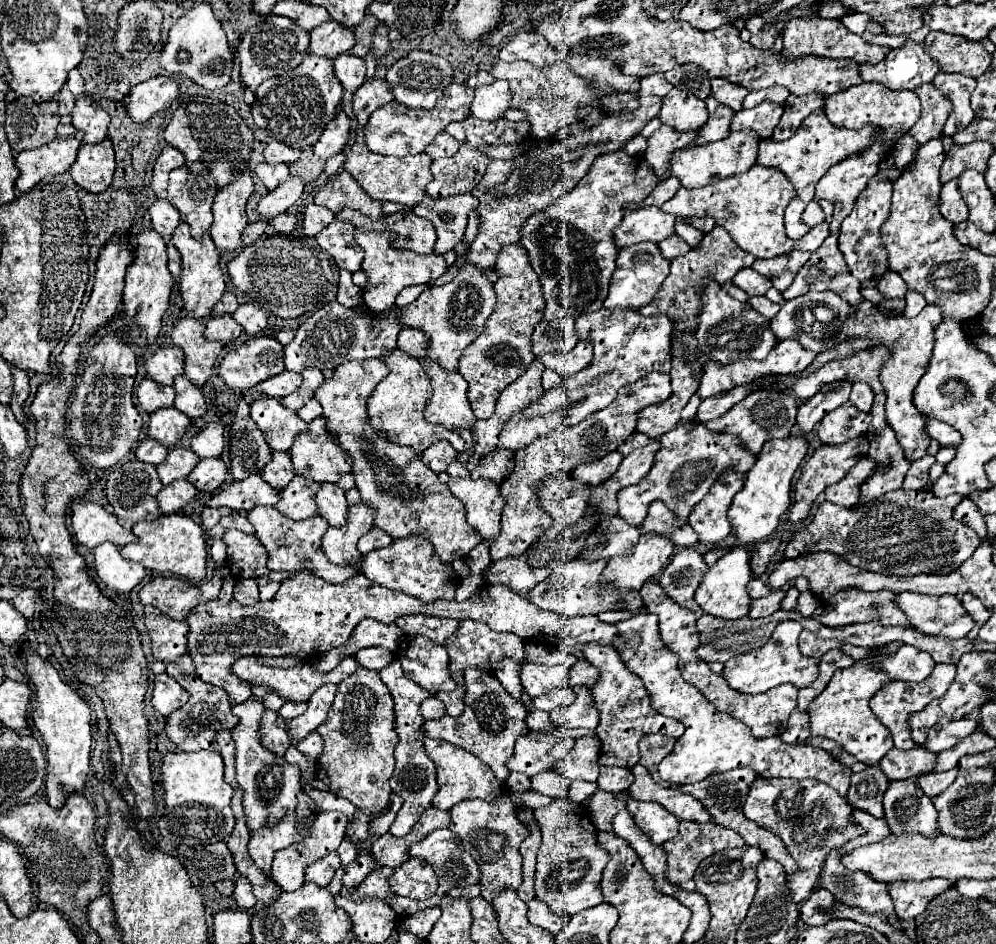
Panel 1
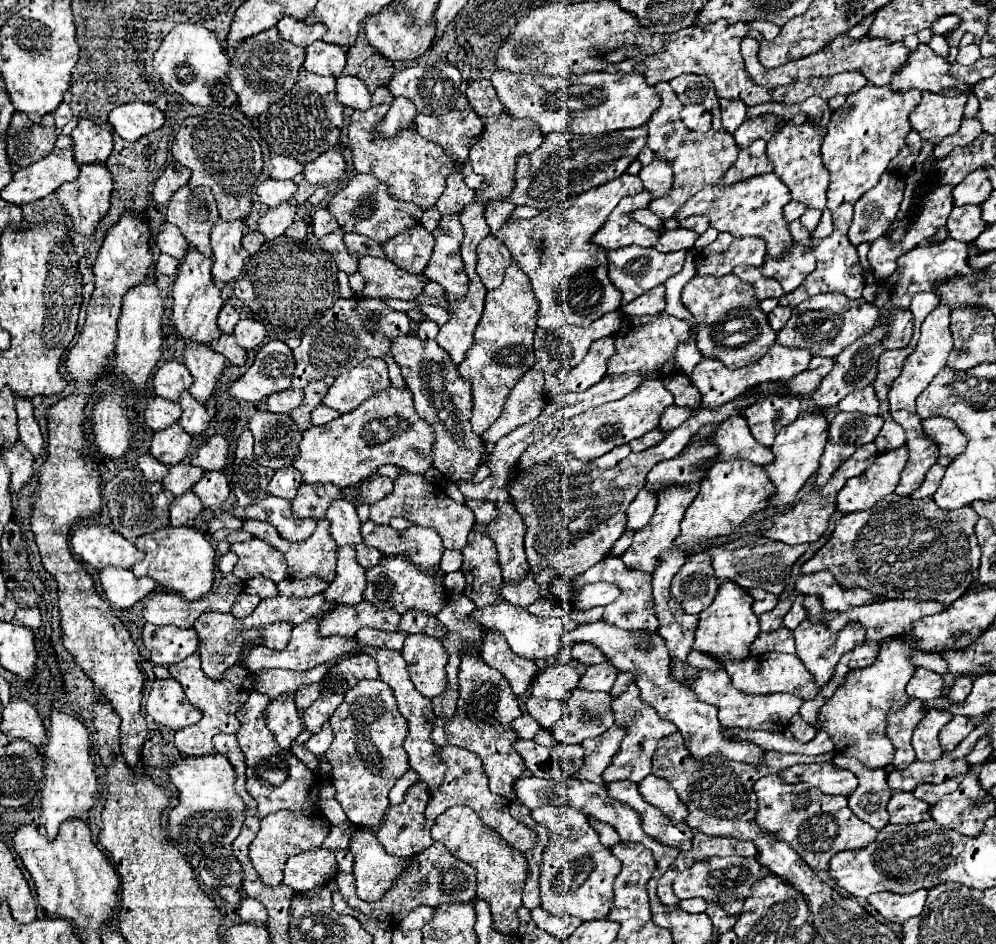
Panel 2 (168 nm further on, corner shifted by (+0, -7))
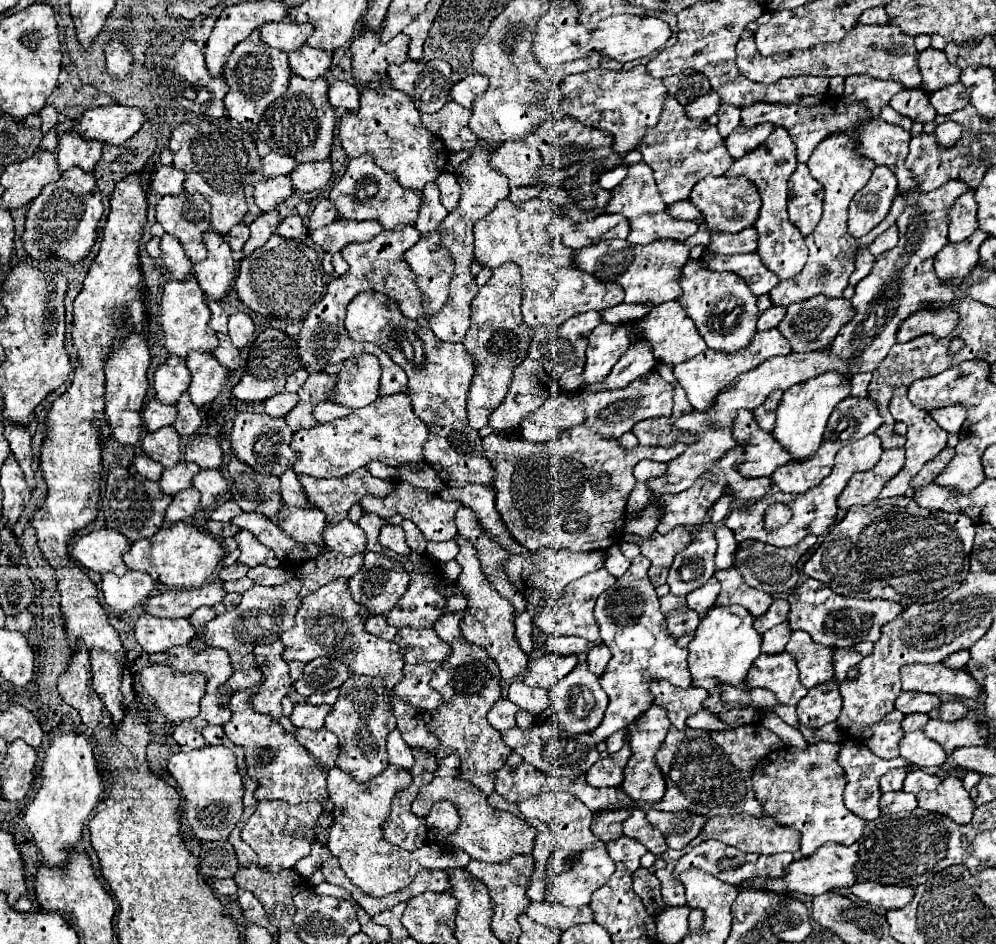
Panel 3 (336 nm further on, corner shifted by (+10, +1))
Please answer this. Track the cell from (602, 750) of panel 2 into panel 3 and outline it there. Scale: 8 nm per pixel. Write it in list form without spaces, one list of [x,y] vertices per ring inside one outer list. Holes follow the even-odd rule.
[[[636,556],[624,576],[620,576],[616,584],[600,596],[594,608],[594,616],[600,626],[600,638],[612,652],[612,660],[600,676],[600,684],[608,694],[610,704],[600,726],[590,732],[596,742],[602,742],[612,732],[630,726],[642,712],[652,706],[654,696],[648,692],[650,680],[670,678],[670,684],[678,688],[692,686],[692,676],[686,662],[688,652],[684,648],[678,648],[676,640],[668,638],[666,620],[660,612],[656,590],[648,580],[648,568],[650,562],[644,556]]]

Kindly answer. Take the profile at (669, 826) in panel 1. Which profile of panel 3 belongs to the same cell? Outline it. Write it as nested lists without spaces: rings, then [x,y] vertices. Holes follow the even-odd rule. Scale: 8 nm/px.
[[[650,808],[646,812],[646,820],[664,834],[666,844],[674,850],[682,850],[684,846],[688,846],[688,842],[694,840],[700,834],[702,826],[706,824],[706,818],[686,810],[674,814],[674,812],[660,812]]]

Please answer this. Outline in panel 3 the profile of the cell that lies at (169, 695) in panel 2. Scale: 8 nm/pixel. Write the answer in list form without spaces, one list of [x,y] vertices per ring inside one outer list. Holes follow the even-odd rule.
[[[154,664],[154,666],[142,668],[140,682],[142,682],[144,692],[148,694],[148,700],[160,710],[160,714],[164,714],[174,724],[180,724],[200,712],[198,702],[204,696],[204,684],[206,684],[206,678],[202,674],[198,674],[198,672],[196,674],[182,674],[182,672],[174,672],[166,664]]]

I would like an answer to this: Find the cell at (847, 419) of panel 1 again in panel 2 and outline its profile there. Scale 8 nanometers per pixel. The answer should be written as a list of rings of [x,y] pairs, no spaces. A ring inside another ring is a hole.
[[[838,412],[830,422],[830,440],[820,460],[814,490],[822,490],[822,486],[838,470],[838,464],[852,456],[856,448],[874,442],[880,428],[882,428],[880,416],[862,416],[860,412]]]

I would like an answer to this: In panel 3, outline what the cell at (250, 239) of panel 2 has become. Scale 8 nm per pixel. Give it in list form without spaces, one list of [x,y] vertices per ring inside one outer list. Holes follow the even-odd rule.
[[[236,224],[232,230],[230,230],[230,248],[232,250],[242,250],[244,248],[244,244],[246,244],[246,240],[248,240],[248,236],[250,236],[250,232],[248,232],[248,226],[246,224]]]

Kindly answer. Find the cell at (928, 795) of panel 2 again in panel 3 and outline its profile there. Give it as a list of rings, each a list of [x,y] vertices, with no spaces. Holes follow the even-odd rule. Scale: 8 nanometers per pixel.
[[[916,768],[916,770],[908,772],[908,776],[904,780],[904,792],[918,794],[922,790],[934,790],[934,788],[938,788],[940,782],[942,782],[940,776],[934,776],[934,774],[928,774],[922,768]]]

